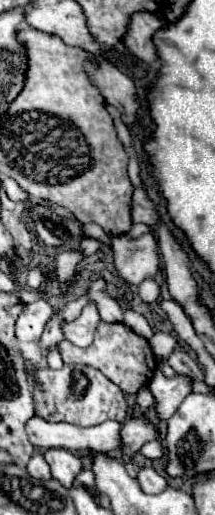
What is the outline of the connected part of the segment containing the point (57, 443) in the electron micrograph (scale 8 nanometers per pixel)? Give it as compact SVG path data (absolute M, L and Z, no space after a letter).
M33 417L27 423L27 435L39 449L67 449L79 453L109 453L121 449L121 423L107 421L95 427L75 427L71 423L49 423Z

